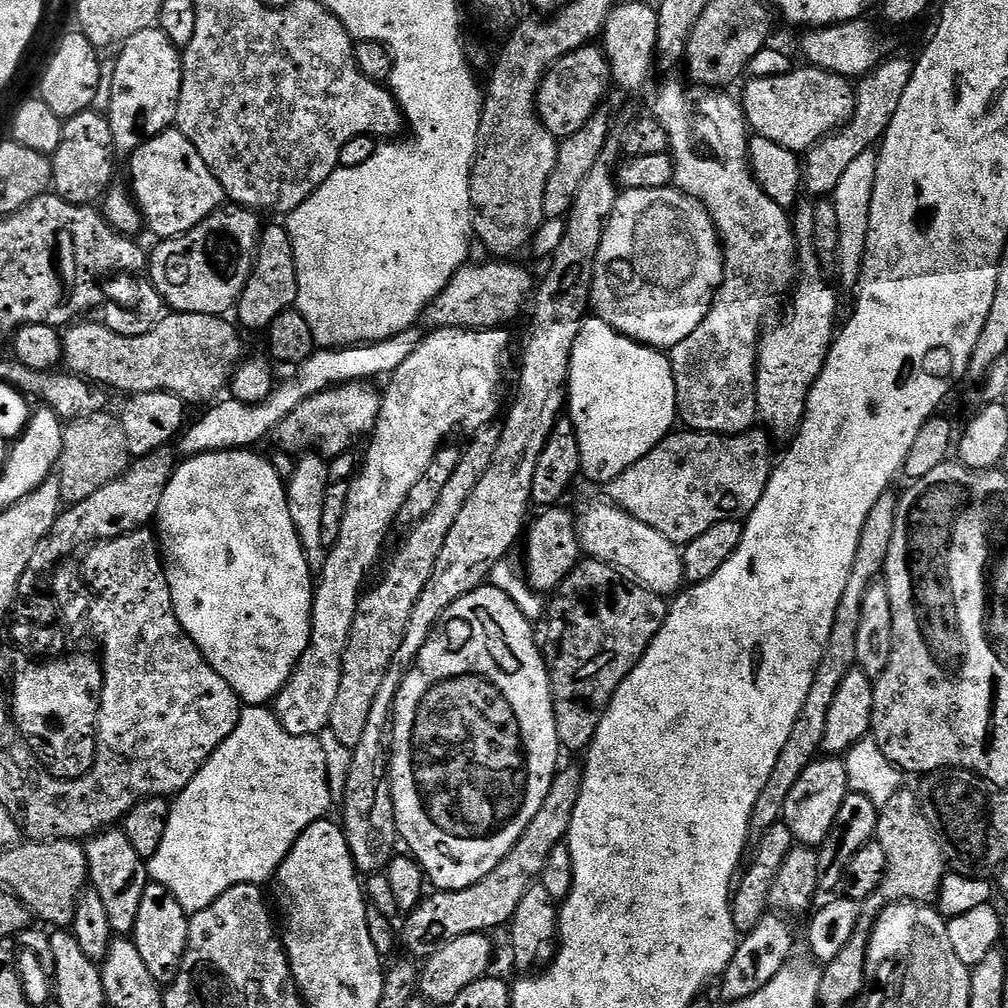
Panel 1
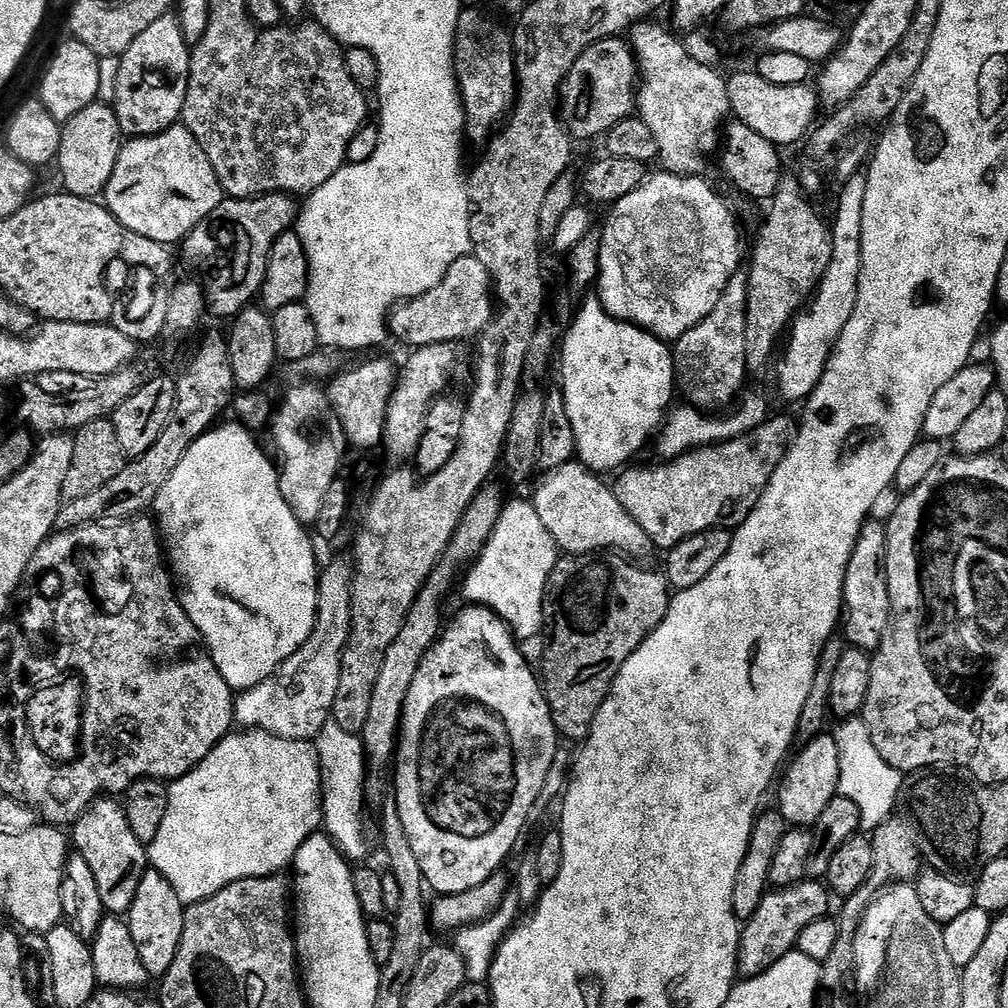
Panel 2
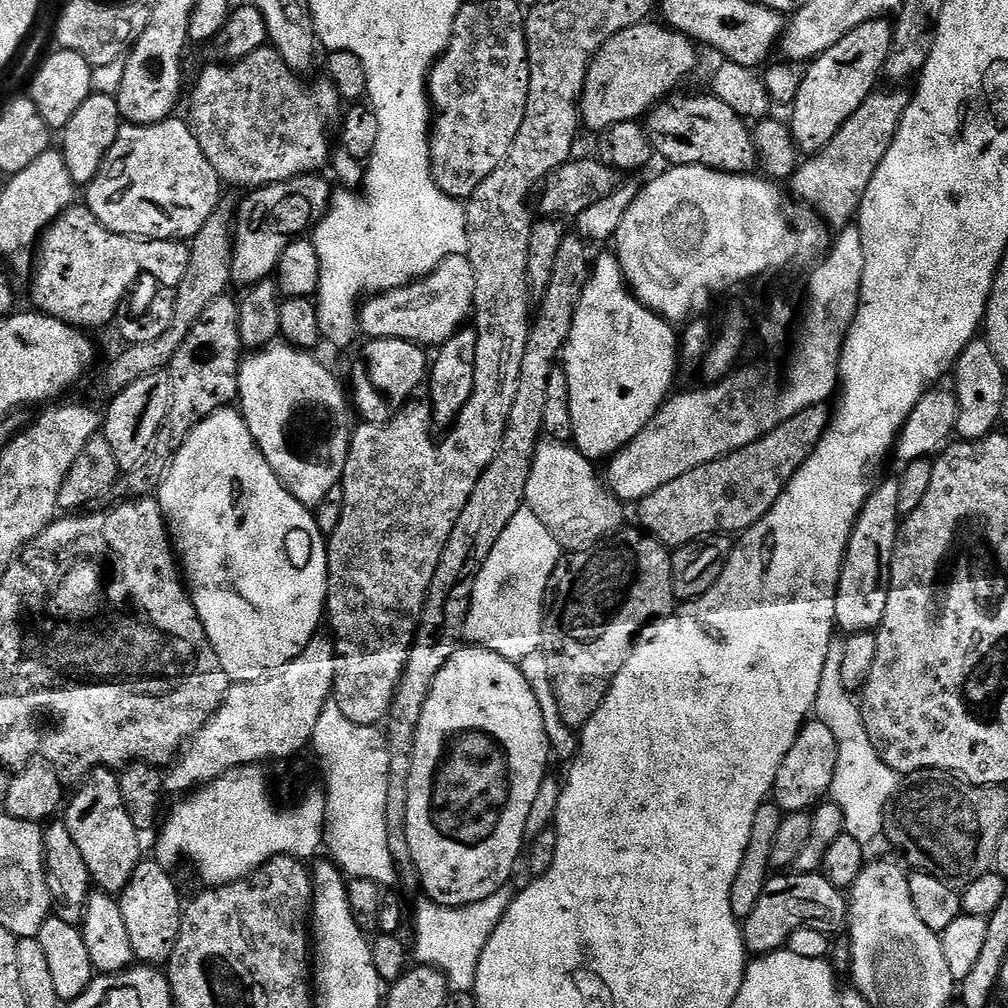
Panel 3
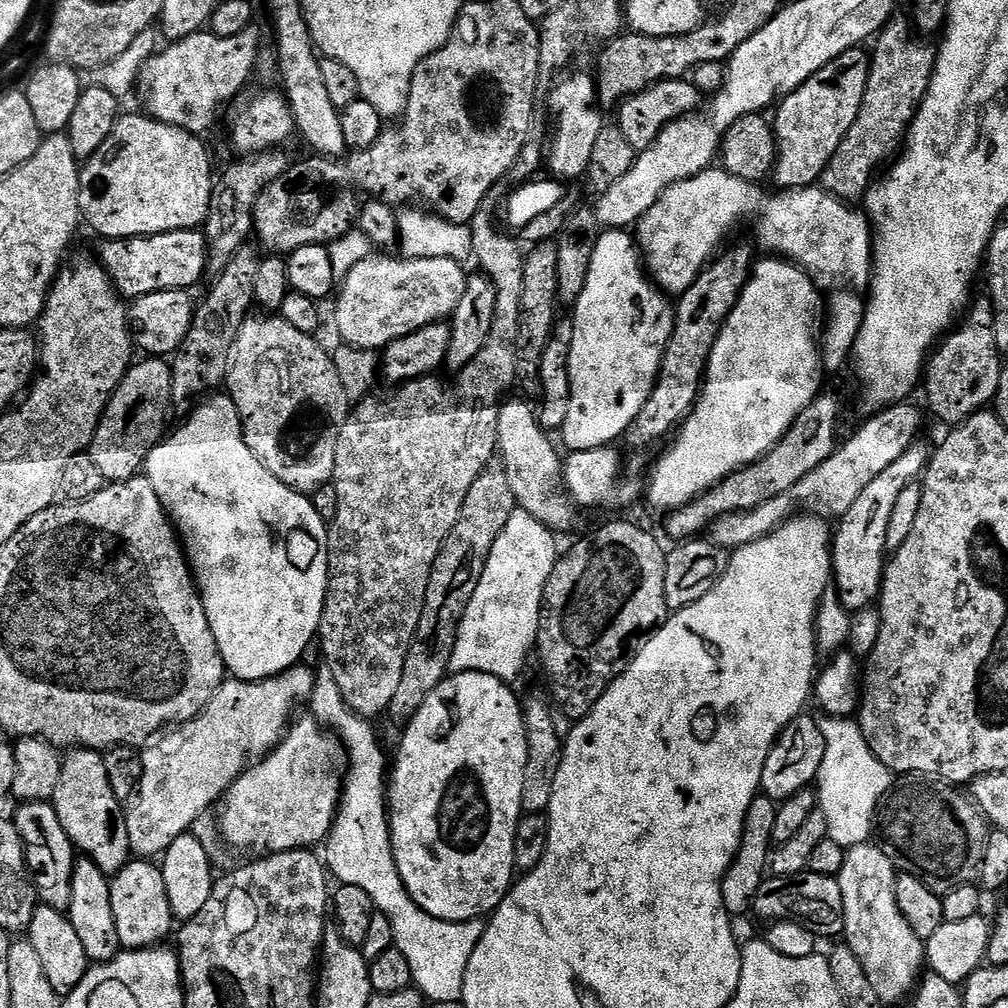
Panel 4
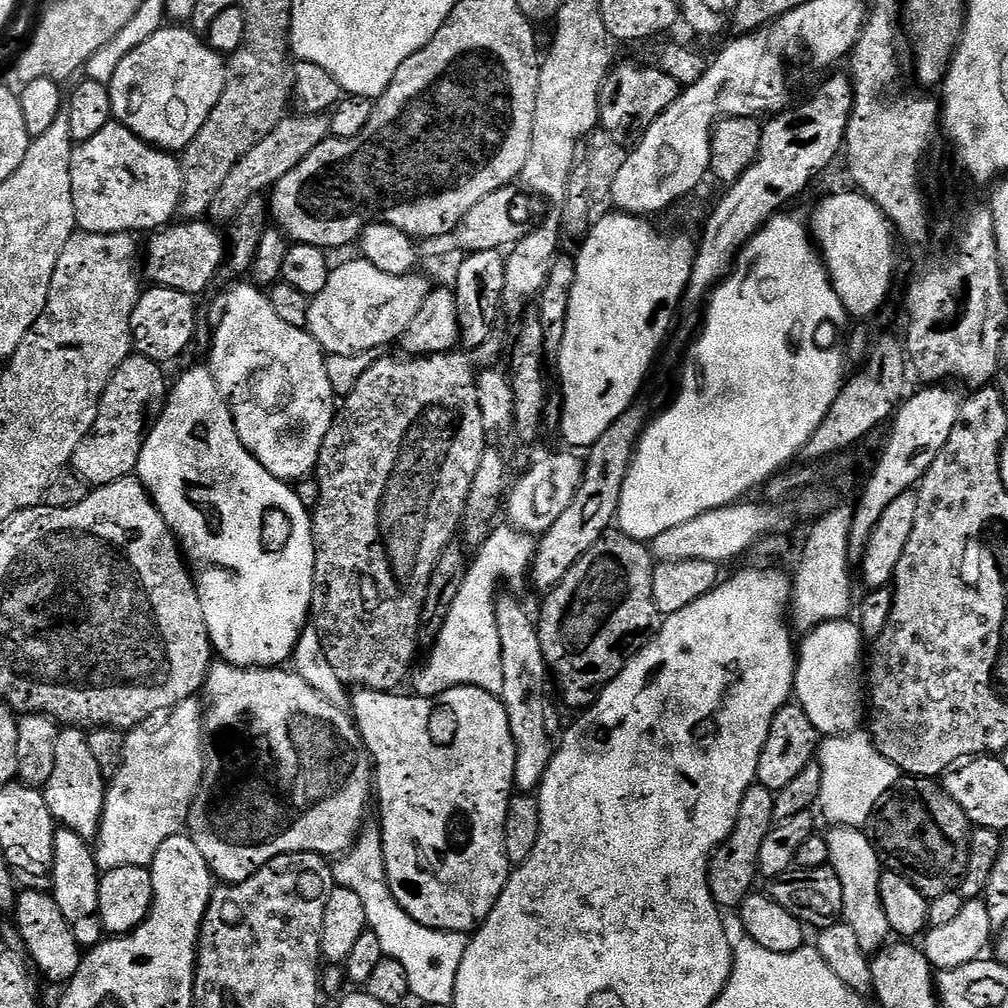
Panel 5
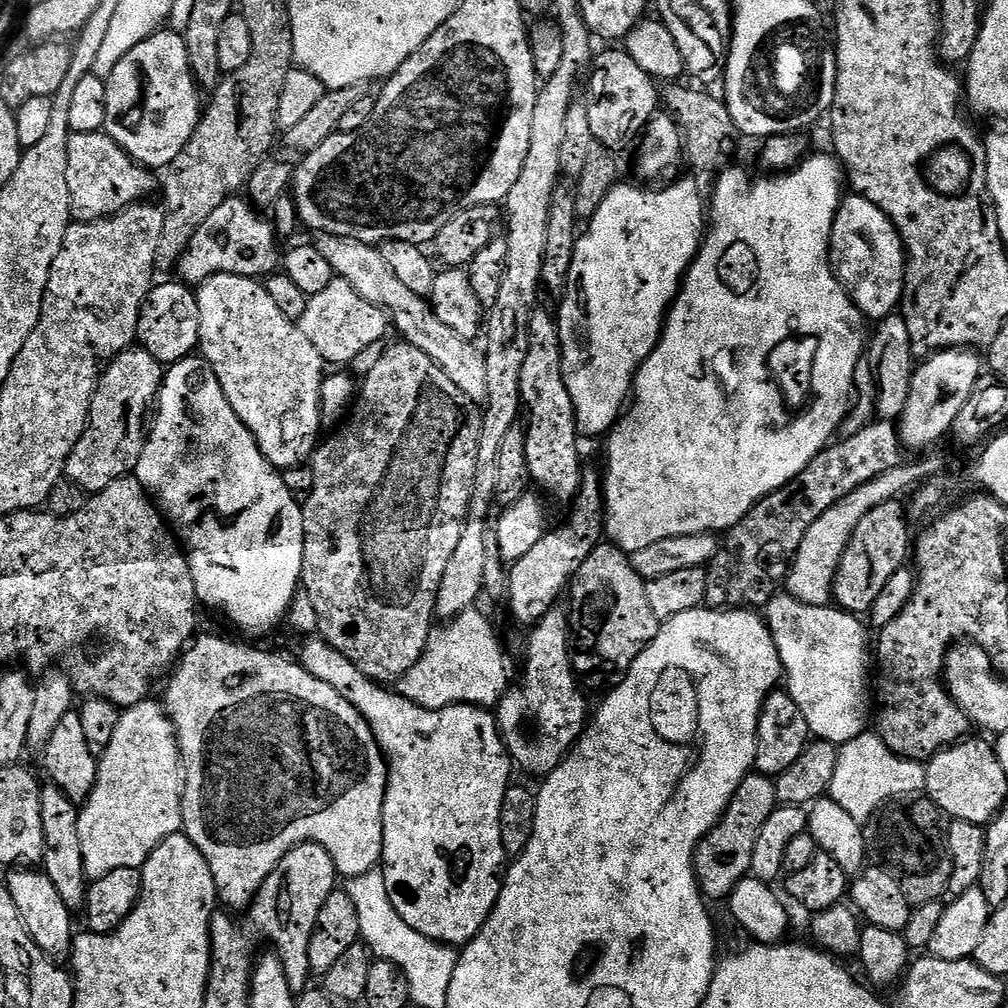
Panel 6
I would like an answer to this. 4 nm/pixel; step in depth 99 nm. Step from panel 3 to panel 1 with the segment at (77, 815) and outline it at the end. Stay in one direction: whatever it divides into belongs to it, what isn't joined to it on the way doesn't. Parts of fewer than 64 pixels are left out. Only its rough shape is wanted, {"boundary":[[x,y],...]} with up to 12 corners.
{"boundary":[[116,826],[84,844],[91,891],[113,933],[131,937],[145,860]]}

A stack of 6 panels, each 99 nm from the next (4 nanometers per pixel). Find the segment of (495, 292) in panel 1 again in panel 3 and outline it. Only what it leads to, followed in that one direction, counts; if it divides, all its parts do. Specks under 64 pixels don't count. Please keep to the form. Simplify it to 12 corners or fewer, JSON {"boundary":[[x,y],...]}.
{"boundary":[[451,256],[421,280],[367,297],[373,340],[439,346],[473,312],[474,270]]}

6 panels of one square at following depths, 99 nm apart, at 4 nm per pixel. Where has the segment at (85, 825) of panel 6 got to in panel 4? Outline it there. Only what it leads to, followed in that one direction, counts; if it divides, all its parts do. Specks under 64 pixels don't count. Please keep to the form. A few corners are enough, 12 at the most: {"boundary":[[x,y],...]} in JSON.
{"boundary":[[301,662],[225,679],[140,752],[124,812],[156,858],[312,699]]}

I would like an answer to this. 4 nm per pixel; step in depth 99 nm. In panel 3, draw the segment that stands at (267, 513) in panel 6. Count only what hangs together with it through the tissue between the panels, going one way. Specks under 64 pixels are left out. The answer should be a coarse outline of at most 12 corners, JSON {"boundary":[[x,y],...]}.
{"boundary":[[235,407],[159,477],[229,681],[318,635],[328,546]]}

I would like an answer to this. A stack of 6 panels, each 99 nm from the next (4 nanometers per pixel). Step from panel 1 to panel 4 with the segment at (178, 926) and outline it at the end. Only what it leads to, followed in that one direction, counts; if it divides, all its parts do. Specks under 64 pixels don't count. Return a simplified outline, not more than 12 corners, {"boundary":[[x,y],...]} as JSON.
{"boundary":[[129,859],[111,877],[121,949],[173,935],[164,870]]}

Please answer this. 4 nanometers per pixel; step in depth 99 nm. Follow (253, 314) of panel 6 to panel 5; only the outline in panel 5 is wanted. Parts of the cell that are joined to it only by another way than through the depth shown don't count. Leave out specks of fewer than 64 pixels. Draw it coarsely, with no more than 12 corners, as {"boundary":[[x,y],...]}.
{"boundary":[[255,283],[207,363],[270,474],[315,473],[336,421],[324,349]]}

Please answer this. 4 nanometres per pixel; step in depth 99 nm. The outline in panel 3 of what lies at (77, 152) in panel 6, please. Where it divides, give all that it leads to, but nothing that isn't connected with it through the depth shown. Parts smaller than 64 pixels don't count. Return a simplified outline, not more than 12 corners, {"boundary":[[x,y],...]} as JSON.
{"boundary":[[183,119],[125,123],[86,206],[191,241],[222,181]]}

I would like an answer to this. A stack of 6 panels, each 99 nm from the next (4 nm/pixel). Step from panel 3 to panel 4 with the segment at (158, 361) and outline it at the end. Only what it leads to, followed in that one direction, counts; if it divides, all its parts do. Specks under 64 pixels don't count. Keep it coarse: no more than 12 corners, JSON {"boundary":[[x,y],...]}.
{"boundary":[[284,150],[215,177],[202,231],[219,270],[253,235],[252,211],[290,166]]}

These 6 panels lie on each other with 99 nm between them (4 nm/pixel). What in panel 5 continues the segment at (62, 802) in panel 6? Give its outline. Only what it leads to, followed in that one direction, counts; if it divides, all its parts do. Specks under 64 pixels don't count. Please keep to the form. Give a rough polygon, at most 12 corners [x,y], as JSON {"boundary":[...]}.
{"boundary":[[57,827],[50,895],[81,949],[105,939],[93,845]]}

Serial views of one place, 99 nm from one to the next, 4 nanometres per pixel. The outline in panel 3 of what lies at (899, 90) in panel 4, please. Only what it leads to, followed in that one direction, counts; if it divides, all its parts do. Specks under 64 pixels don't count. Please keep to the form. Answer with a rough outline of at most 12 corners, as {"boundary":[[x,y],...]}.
{"boundary":[[873,90],[791,176],[829,229],[857,219],[908,105]]}

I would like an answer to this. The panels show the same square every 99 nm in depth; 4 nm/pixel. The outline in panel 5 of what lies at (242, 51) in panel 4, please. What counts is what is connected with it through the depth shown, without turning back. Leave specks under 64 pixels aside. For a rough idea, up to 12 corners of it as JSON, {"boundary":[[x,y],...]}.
{"boundary":[[163,26],[107,84],[112,119],[173,154],[226,90],[225,57]]}

